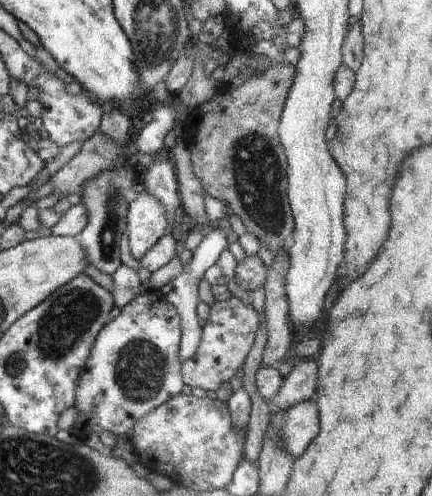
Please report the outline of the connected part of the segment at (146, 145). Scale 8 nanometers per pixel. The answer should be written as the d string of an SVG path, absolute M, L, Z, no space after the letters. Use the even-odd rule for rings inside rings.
M154 102L152 109L153 119L139 132L137 148L143 154L156 156L164 149L163 139L173 129L175 121L175 110L169 104Z

